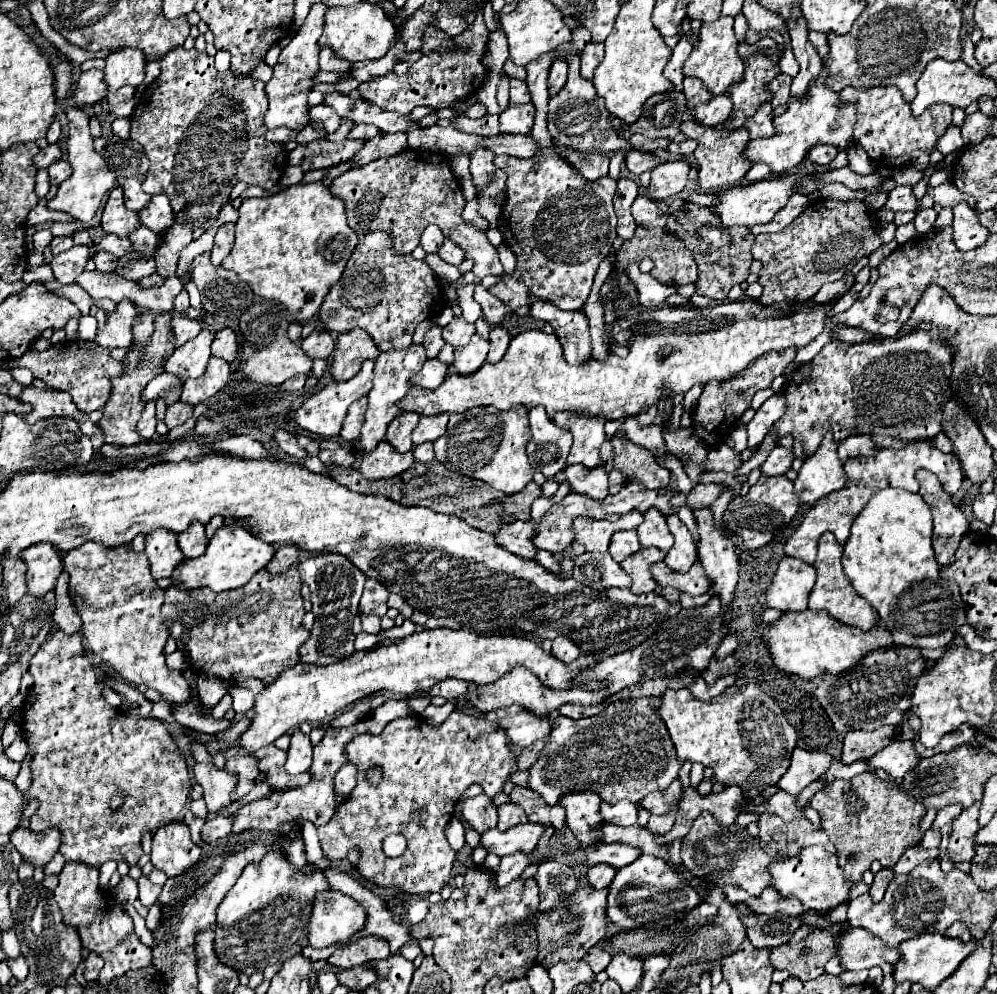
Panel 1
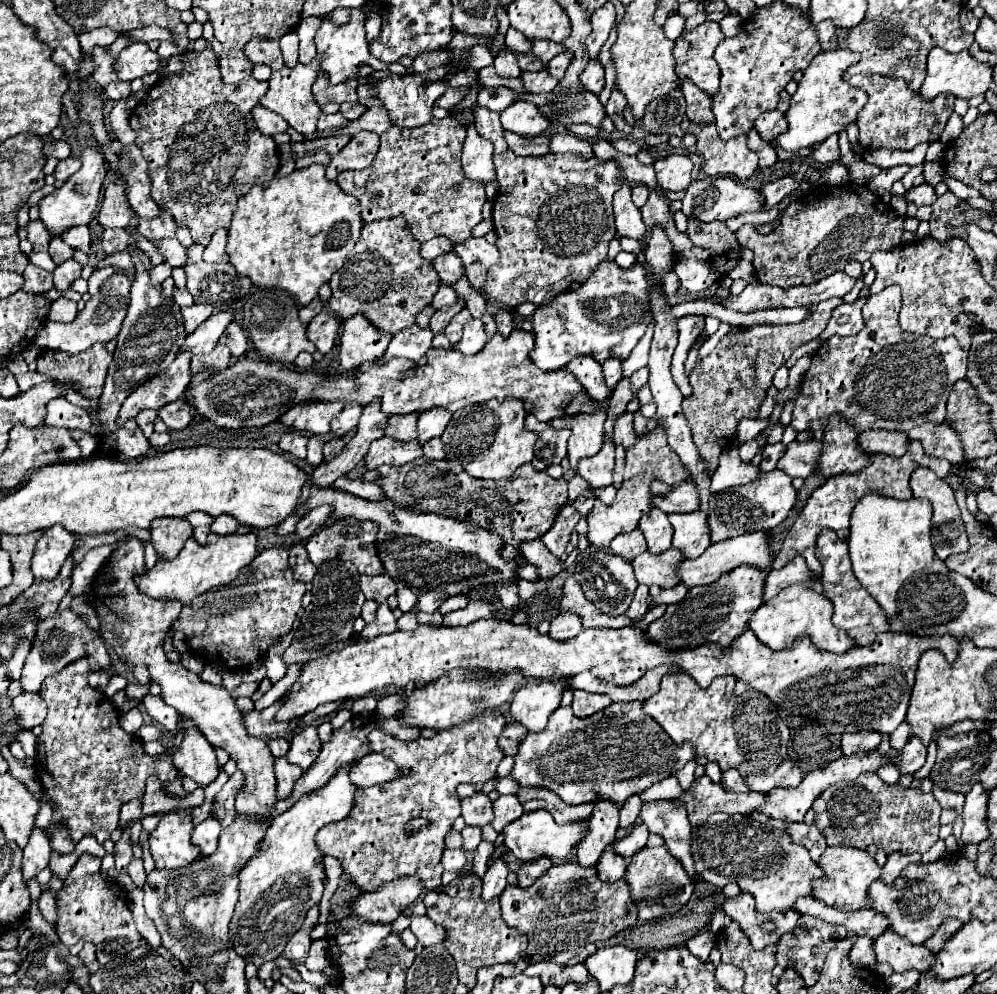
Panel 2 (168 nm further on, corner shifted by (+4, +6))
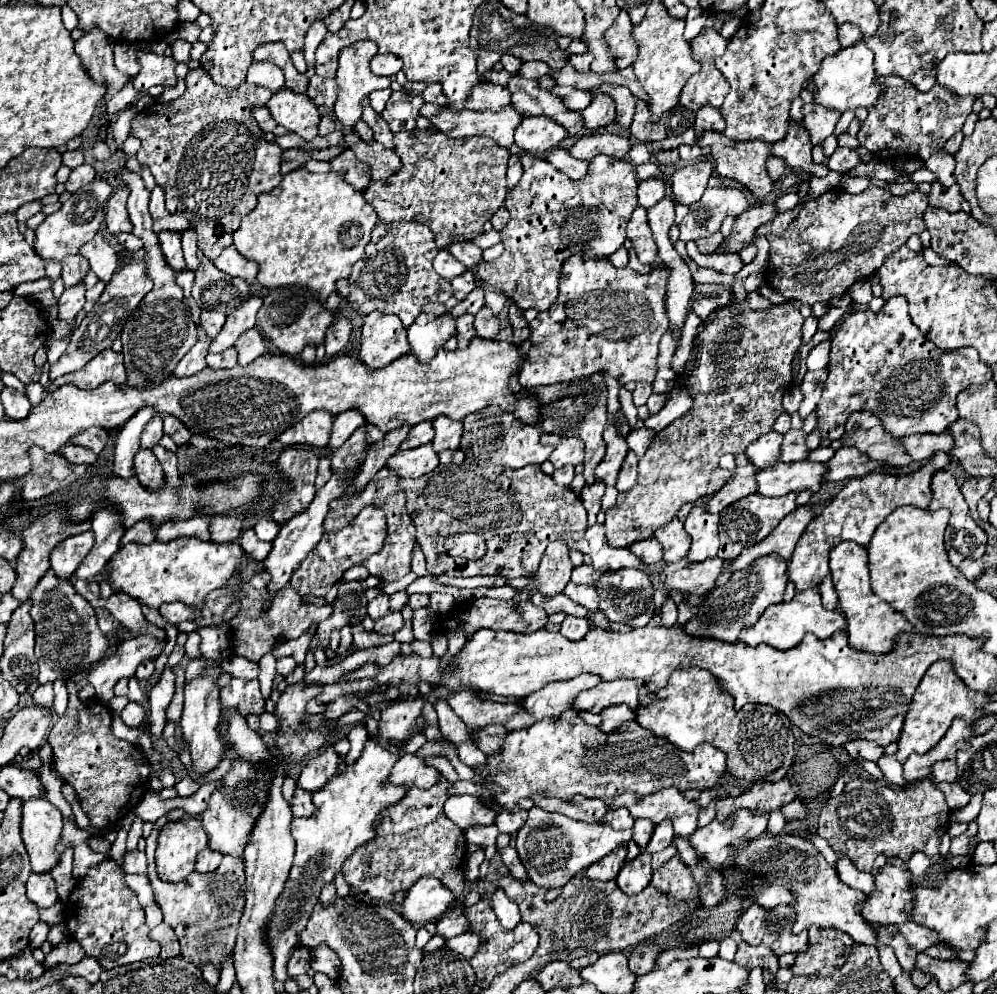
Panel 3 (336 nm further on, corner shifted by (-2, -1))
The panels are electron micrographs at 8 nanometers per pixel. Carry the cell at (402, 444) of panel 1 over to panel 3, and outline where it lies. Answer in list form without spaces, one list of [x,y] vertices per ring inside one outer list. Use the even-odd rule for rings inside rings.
[[[420,422],[416,426],[410,428],[406,440],[400,444],[402,450],[410,450],[410,448],[416,448],[416,446],[422,446],[422,444],[428,444],[430,440],[434,438],[434,428],[432,428],[432,422]]]

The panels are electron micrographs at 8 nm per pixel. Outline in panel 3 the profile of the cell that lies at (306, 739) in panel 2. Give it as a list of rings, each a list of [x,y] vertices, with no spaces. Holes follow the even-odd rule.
[[[326,746],[320,754],[308,760],[308,764],[304,766],[298,778],[298,788],[308,790],[308,792],[316,792],[318,788],[322,788],[336,774],[338,760],[340,756],[334,752],[334,748]]]

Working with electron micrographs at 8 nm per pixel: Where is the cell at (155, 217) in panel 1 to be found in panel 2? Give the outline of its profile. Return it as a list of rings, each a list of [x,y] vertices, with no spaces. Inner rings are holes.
[[[162,211],[156,219],[140,219],[138,231],[152,243],[158,243],[162,239],[172,239],[176,235],[176,221],[168,211]]]

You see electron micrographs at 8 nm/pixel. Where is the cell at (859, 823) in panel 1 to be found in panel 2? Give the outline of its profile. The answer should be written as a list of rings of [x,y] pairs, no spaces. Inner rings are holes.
[[[862,773],[854,781],[846,781],[840,785],[828,787],[812,805],[816,819],[814,825],[824,833],[830,847],[858,847],[866,849],[870,843],[876,843],[886,853],[900,851],[904,855],[912,853],[926,853],[936,841],[938,841],[938,829],[940,829],[940,803],[932,793],[924,793],[916,787],[900,787],[900,785],[886,785],[876,773]]]

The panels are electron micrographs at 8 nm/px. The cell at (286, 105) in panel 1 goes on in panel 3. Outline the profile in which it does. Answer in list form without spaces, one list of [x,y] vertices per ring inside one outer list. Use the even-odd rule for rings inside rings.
[[[280,88],[268,100],[266,108],[272,112],[272,118],[290,132],[296,132],[304,140],[314,140],[318,136],[320,112],[306,92],[294,92],[290,88]]]

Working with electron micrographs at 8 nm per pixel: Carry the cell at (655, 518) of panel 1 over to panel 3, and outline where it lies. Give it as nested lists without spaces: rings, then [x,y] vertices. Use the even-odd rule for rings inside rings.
[[[674,518],[670,524],[658,528],[654,532],[654,538],[662,544],[664,562],[682,560],[690,548],[690,536],[686,536],[686,530],[682,528],[682,522],[678,518]]]

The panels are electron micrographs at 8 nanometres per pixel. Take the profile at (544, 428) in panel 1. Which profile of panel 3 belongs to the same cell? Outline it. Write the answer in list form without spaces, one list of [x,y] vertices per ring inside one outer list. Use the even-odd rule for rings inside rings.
[[[562,438],[560,444],[554,448],[554,452],[548,458],[554,468],[562,468],[566,464],[582,464],[584,462],[584,444],[580,438]]]

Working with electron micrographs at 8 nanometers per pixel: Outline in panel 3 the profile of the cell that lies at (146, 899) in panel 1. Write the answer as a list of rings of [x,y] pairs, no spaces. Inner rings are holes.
[[[140,850],[128,852],[128,854],[124,856],[122,868],[124,868],[124,872],[128,872],[128,874],[146,874],[146,872],[148,872],[146,852],[140,852]]]

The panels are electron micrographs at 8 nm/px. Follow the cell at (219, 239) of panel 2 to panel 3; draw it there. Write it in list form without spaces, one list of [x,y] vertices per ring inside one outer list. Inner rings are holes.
[[[228,246],[222,250],[222,254],[214,260],[214,266],[230,276],[240,276],[244,278],[248,284],[254,282],[256,278],[256,268],[250,260],[246,260],[244,256],[238,254],[238,250],[234,246]]]

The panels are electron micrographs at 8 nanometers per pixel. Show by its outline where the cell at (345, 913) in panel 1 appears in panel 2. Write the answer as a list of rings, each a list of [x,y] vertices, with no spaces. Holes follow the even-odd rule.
[[[402,877],[402,879],[390,881],[388,885],[382,885],[378,891],[360,895],[350,907],[342,907],[342,913],[350,911],[354,917],[364,917],[364,919],[370,919],[372,923],[392,923],[398,915],[404,913],[408,905],[412,905],[418,897],[422,897],[424,891],[426,891],[424,883],[418,877]]]

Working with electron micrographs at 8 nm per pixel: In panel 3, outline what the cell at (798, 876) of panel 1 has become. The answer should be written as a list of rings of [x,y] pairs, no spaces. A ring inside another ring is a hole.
[[[886,864],[874,876],[874,890],[862,902],[862,916],[870,922],[898,924],[908,922],[910,912],[910,874],[898,866]]]

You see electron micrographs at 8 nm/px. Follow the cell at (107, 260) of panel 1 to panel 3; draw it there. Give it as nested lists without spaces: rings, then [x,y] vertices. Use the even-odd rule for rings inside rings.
[[[118,234],[116,240],[118,240],[118,244],[124,246],[128,252],[136,252],[136,250],[142,248],[142,240],[138,240],[134,234]]]

